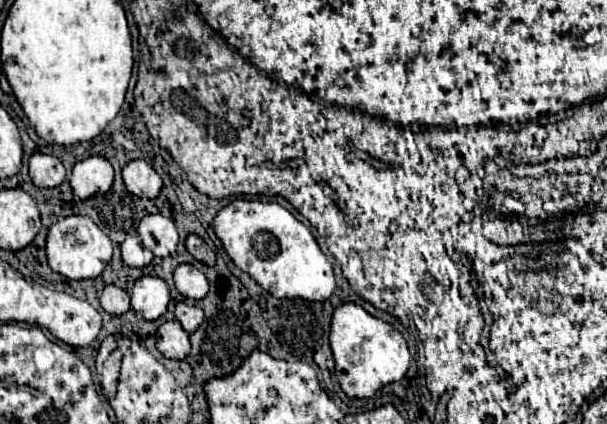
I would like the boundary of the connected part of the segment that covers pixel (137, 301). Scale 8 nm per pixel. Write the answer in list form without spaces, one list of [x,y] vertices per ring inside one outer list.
[[[141,277],[131,291],[131,309],[147,321],[157,321],[169,305],[169,287],[159,277]]]

